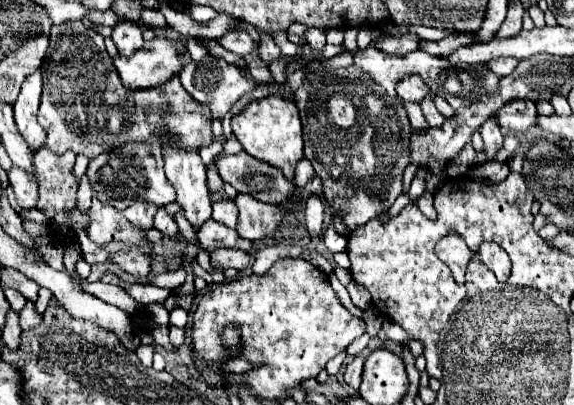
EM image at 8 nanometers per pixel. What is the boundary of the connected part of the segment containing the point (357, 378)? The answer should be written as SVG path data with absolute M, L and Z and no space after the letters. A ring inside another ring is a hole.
M357 355L347 367L345 367L345 373L343 373L343 379L345 383L349 383L353 389L359 389L359 383L361 383L361 371L363 371L363 363L365 363L365 357L363 355Z

